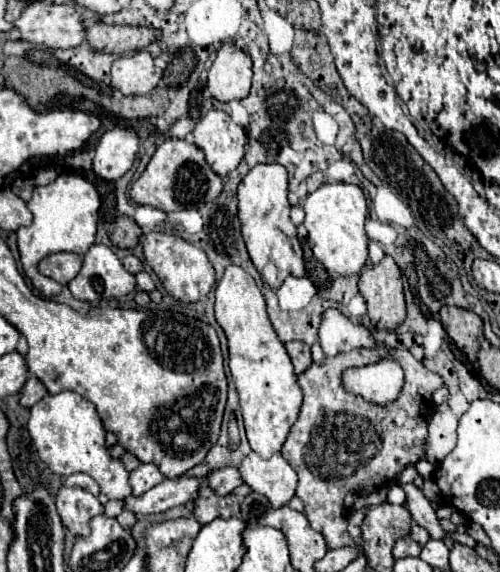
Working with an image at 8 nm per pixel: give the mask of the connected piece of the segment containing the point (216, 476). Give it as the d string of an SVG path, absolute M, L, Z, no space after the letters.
M220 468L220 470L214 470L206 478L206 484L210 486L210 490L214 490L220 496L230 494L240 482L242 480L240 480L240 474L238 474L236 468Z

